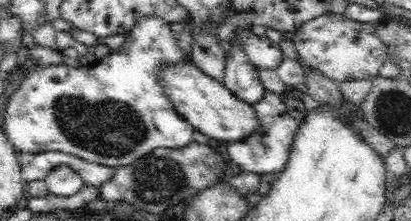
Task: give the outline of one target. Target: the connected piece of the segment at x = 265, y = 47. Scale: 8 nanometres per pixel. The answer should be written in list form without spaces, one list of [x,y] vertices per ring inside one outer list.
[[[235,31],[235,37],[244,43],[247,49],[249,60],[256,66],[263,67],[264,69],[276,70],[283,59],[283,53],[278,45],[267,37],[257,37],[249,32]]]

